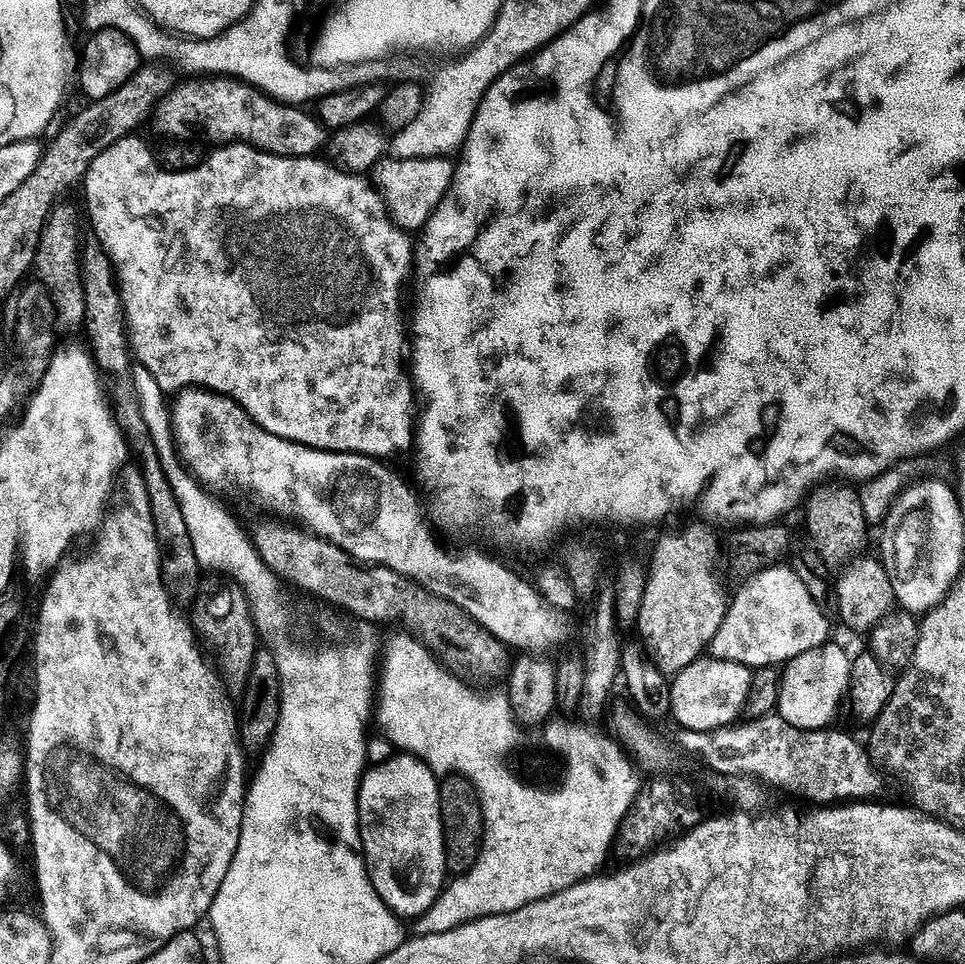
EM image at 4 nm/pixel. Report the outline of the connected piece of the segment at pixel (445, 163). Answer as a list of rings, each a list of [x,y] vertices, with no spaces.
[[[443,156],[426,157],[420,160],[397,160],[385,158],[375,167],[375,187],[384,198],[388,215],[399,228],[423,229],[429,218],[439,210],[445,196],[452,191],[452,180],[456,176],[456,164]]]

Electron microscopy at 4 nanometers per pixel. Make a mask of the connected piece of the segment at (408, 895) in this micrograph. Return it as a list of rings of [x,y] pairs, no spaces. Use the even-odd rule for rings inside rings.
[[[396,754],[385,764],[369,767],[364,773],[364,779],[360,781],[358,837],[364,843],[362,852],[367,857],[368,876],[375,884],[376,891],[383,894],[388,909],[409,922],[425,916],[432,909],[450,876],[444,811],[440,805],[440,785],[441,781],[436,773],[423,760],[407,754]]]

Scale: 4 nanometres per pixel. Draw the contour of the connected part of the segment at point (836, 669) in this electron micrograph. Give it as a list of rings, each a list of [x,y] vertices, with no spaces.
[[[829,642],[800,655],[794,661],[794,668],[796,668],[796,698],[781,701],[780,715],[795,729],[804,732],[829,729],[837,718],[844,700],[846,702],[851,693],[853,657],[840,645]]]

